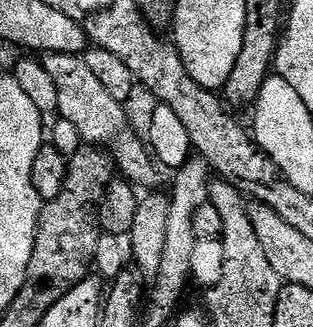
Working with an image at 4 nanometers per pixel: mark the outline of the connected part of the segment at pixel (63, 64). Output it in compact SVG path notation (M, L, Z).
M46 54L43 55L42 63L57 86L59 117L70 120L70 124L78 128L81 143L106 148L112 156L115 169L119 173L121 170L124 173L121 175L137 187L155 187L152 185L156 182L157 167L150 157L145 139L132 131L128 114L124 111L125 103L114 100L114 96L106 92L105 86L95 78L94 71L86 65L84 57L78 54Z

